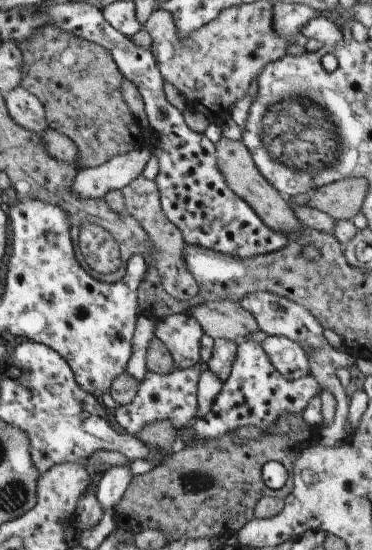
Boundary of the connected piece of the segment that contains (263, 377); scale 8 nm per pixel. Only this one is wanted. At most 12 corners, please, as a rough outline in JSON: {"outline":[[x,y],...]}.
{"outline":[[243,341],[210,412],[177,447],[237,428],[268,430],[321,394],[288,380],[260,342]]}

